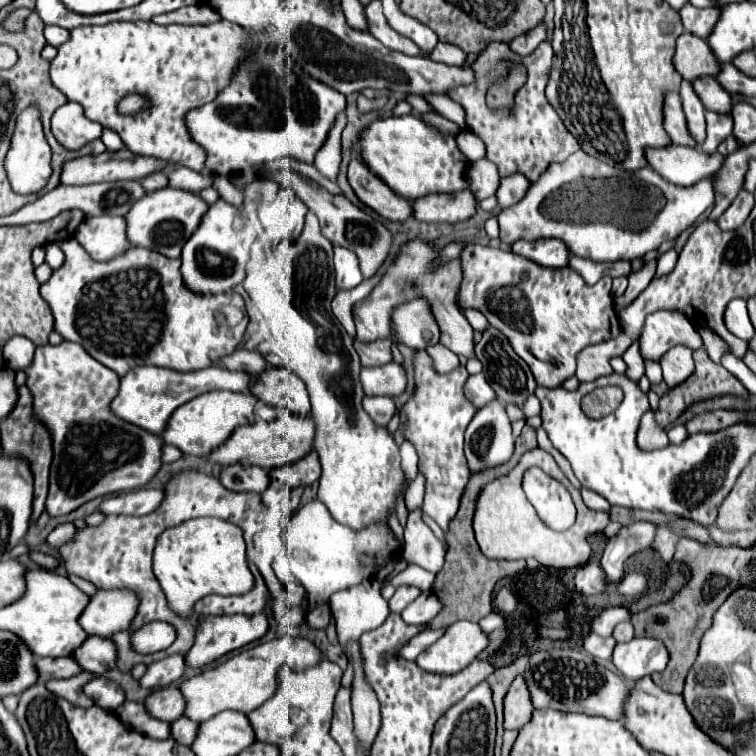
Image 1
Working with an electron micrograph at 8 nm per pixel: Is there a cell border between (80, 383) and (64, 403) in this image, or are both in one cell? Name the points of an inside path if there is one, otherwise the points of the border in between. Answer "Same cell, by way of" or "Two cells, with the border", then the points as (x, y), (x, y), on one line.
Same cell, by way of (76, 396)

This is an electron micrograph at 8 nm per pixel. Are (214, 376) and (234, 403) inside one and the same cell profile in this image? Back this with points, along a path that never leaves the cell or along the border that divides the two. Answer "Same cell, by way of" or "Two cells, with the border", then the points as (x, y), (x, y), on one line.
Two cells, with the border (160, 436), (170, 416), (180, 406), (190, 402), (196, 396), (213, 391), (237, 393), (251, 391)

